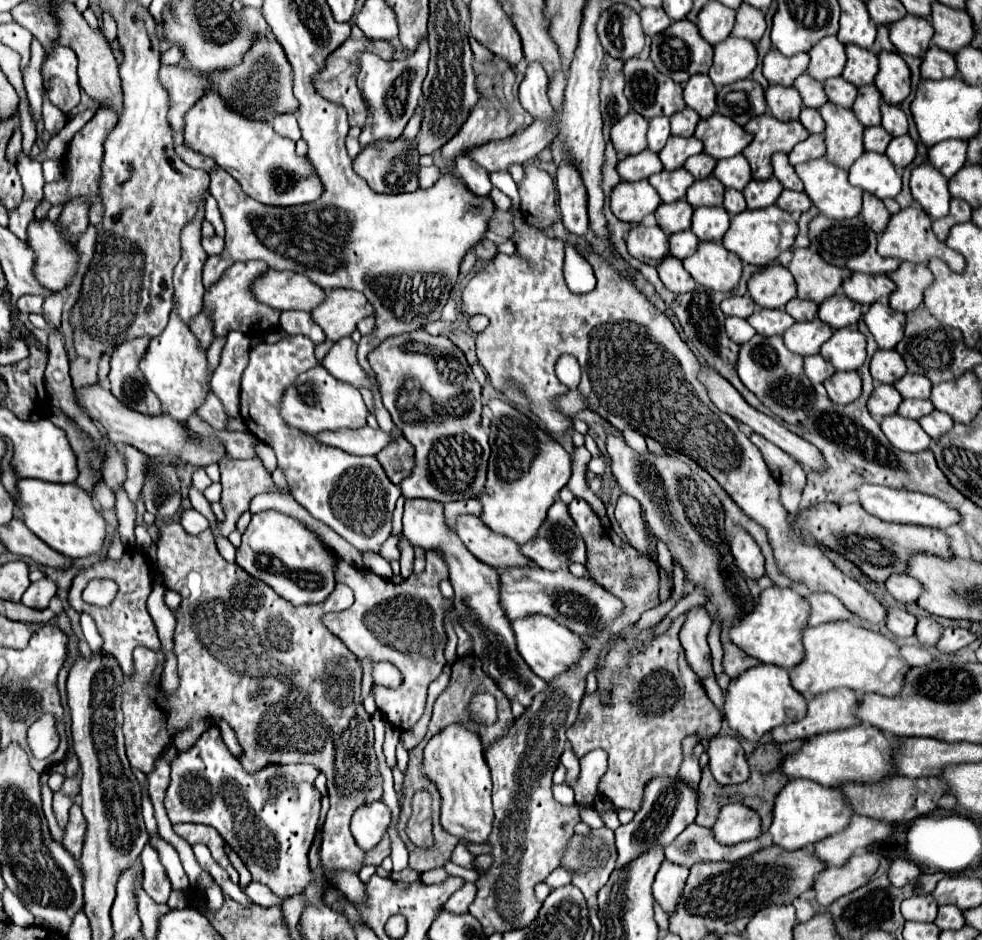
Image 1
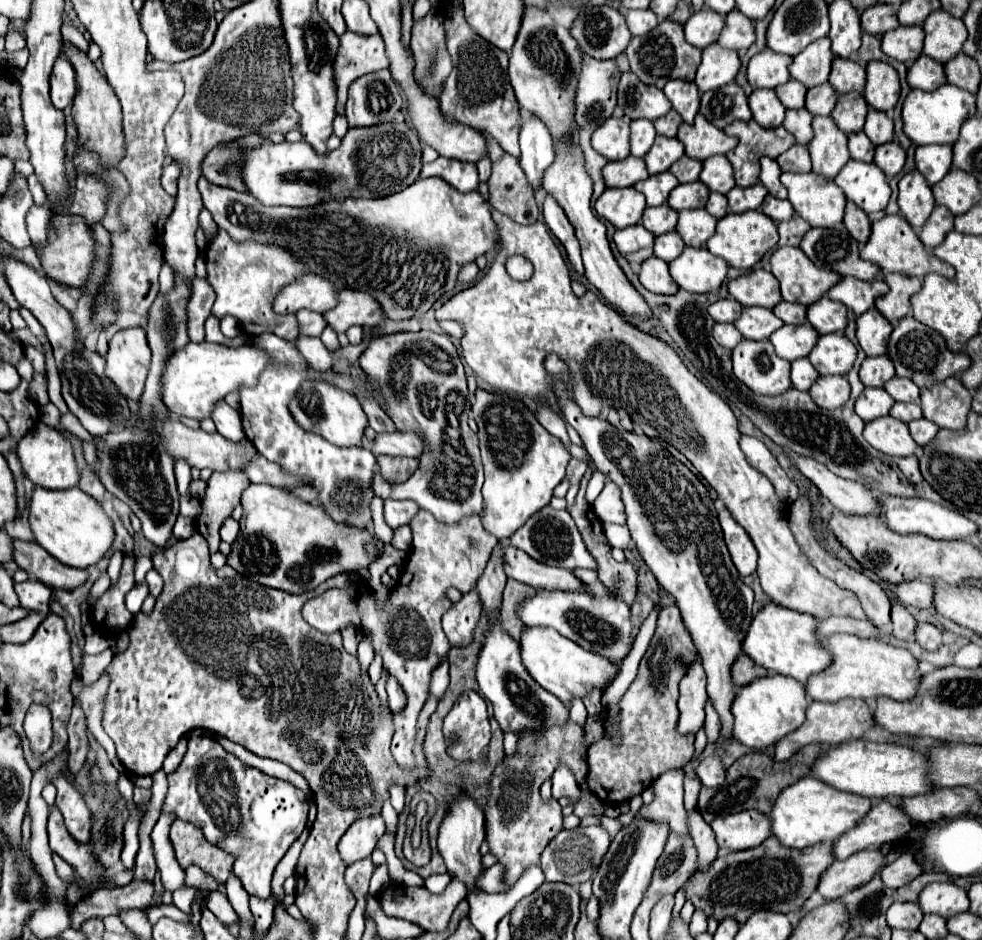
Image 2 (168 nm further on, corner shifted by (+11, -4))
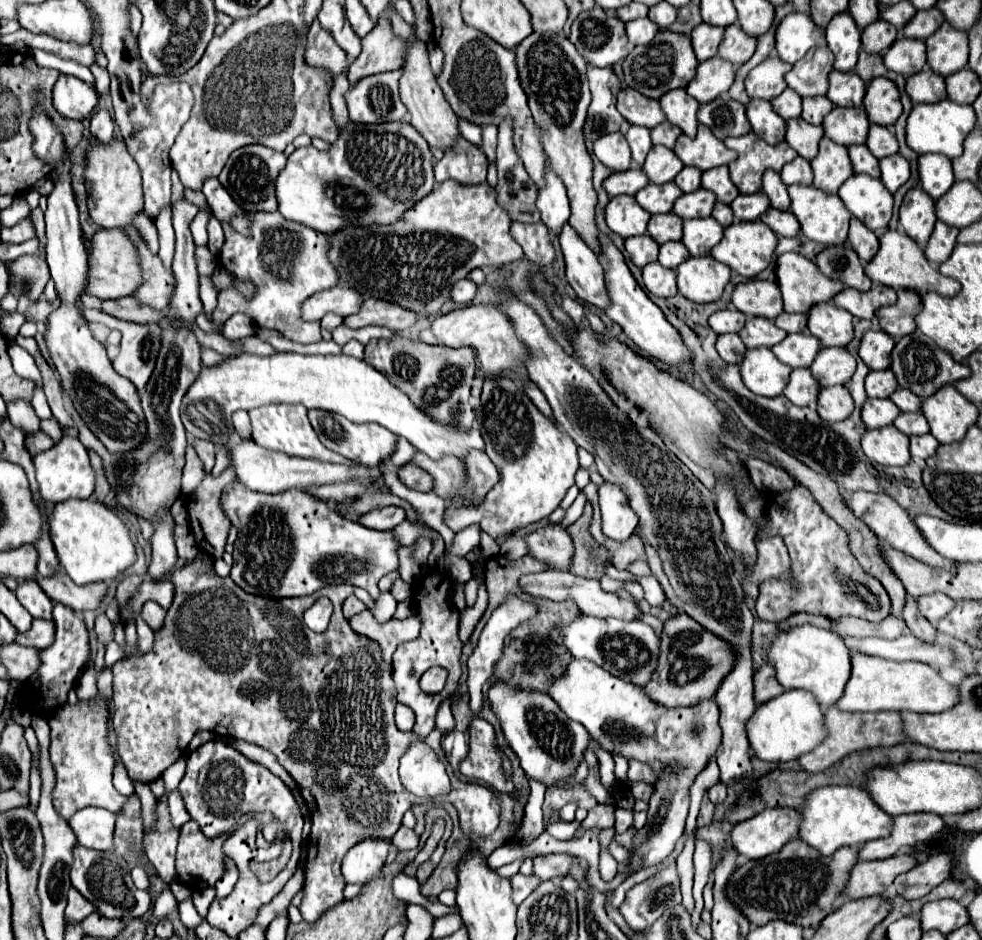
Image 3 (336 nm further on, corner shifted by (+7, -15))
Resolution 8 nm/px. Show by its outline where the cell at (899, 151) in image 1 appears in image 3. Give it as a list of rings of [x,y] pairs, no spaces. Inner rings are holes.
[[[900,153],[890,155],[890,157],[884,157],[884,159],[880,161],[880,171],[882,171],[882,175],[880,175],[882,183],[884,183],[886,189],[892,191],[892,193],[894,193],[900,185],[904,185],[904,183],[908,181],[908,177],[910,177],[908,161],[906,161]]]

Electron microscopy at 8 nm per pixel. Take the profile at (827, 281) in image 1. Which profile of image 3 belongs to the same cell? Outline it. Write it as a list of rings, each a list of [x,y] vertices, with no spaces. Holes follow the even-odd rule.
[[[784,253],[778,257],[776,281],[784,297],[786,313],[808,313],[812,305],[826,303],[844,289],[844,283],[822,275],[816,263],[800,253]]]

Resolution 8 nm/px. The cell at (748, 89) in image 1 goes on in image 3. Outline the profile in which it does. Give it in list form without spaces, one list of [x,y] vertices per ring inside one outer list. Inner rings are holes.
[[[724,95],[708,105],[700,105],[698,121],[710,127],[718,139],[726,139],[730,135],[746,135],[752,129],[746,119],[746,107]]]

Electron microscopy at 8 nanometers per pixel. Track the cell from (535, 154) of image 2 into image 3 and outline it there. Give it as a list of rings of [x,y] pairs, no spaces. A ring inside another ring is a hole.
[[[546,165],[546,171],[544,171],[544,187],[538,187],[536,207],[542,213],[542,223],[548,229],[552,229],[554,233],[560,233],[562,225],[570,217],[566,187],[558,179],[558,175],[554,175],[554,171],[550,171],[550,165]]]

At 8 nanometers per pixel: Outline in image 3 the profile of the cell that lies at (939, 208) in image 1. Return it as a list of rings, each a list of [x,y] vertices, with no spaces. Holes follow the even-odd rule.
[[[914,187],[904,195],[900,205],[900,225],[918,245],[926,245],[936,223],[934,199],[922,187]]]

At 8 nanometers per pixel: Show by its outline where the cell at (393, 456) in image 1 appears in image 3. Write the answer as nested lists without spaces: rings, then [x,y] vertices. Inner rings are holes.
[[[410,463],[402,465],[398,469],[398,477],[408,489],[414,489],[414,491],[430,491],[432,489],[432,477],[416,465],[410,465]]]

